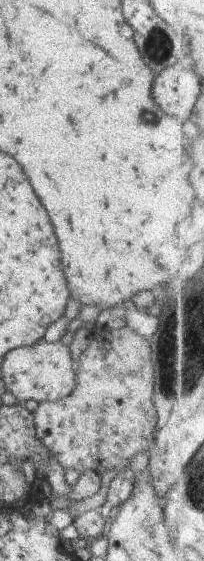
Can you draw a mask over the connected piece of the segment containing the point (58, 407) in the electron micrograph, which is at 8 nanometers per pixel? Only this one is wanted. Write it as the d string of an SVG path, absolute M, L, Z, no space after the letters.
M128 327L107 331L92 329L89 343L79 354L74 371L73 389L59 401L38 402L32 412L34 432L44 447L53 453L55 461L64 469L82 473L107 473L109 469L123 471L133 455L151 446L156 424L154 395L154 367L151 363L149 339Z

